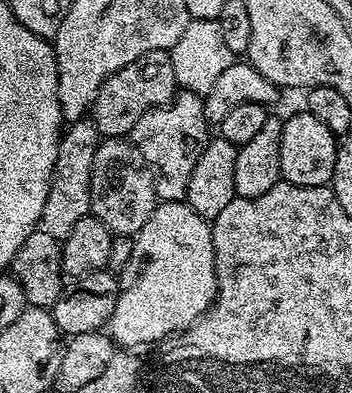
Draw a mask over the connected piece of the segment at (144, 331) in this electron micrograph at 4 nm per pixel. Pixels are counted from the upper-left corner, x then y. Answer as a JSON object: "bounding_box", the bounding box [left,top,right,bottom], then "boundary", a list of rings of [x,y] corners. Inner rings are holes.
{"bounding_box":[109,202,217,349],"boundary":[[[160,202],[153,217],[145,221],[143,228],[133,238],[133,253],[125,269],[117,275],[119,296],[109,324],[111,338],[123,349],[139,349],[142,343],[155,343],[158,339],[166,340],[186,331],[211,307],[217,289],[211,224],[187,206],[186,202]]]}

